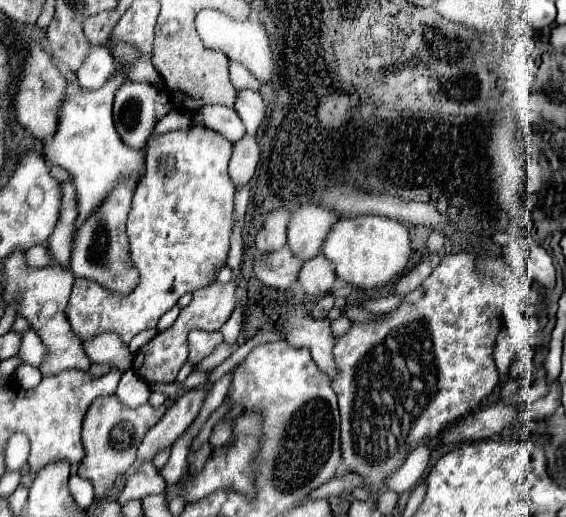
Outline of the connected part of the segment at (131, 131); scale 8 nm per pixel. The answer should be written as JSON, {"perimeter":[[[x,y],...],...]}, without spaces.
{"perimeter":[[[124,82],[118,92],[116,92],[116,98],[114,98],[114,126],[118,130],[118,136],[122,138],[122,142],[134,150],[140,150],[154,124],[162,118],[162,114],[166,114],[170,108],[172,108],[172,98],[168,94],[162,94],[158,92],[152,84],[146,84],[146,82]]]}

